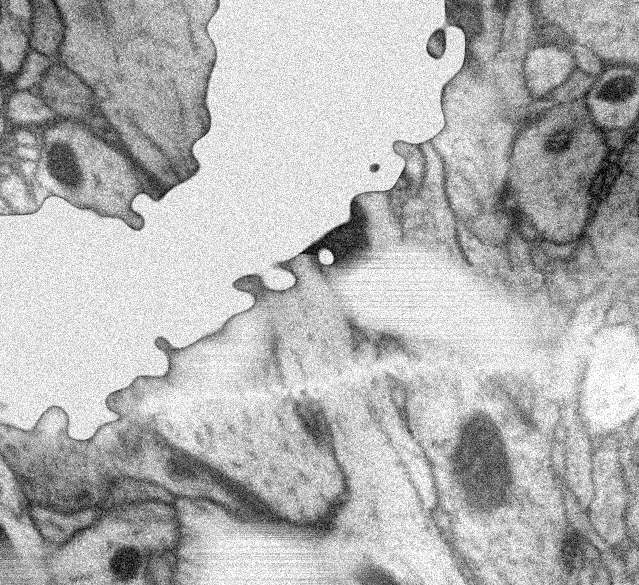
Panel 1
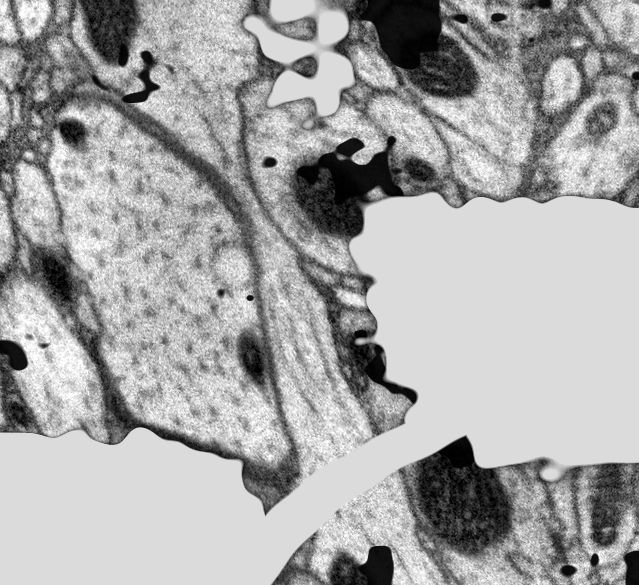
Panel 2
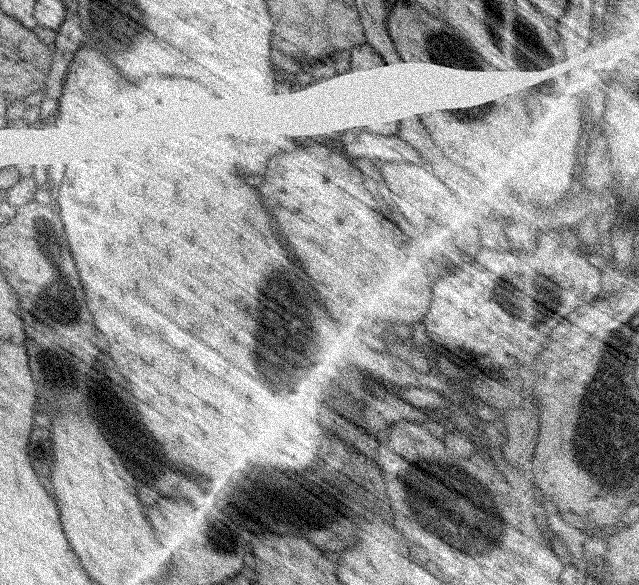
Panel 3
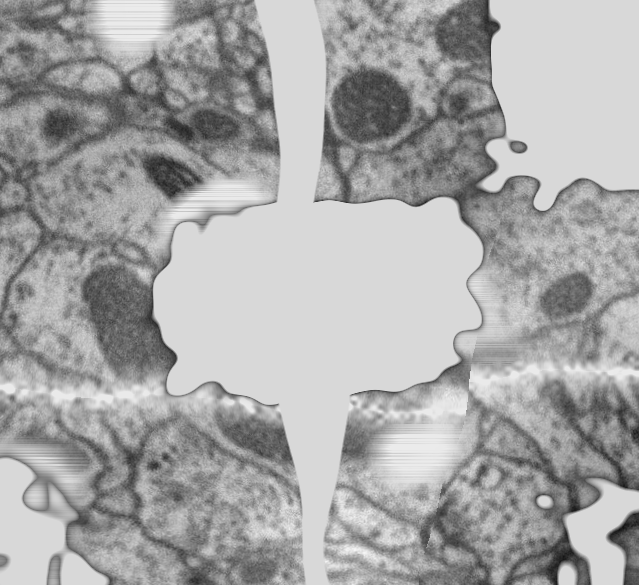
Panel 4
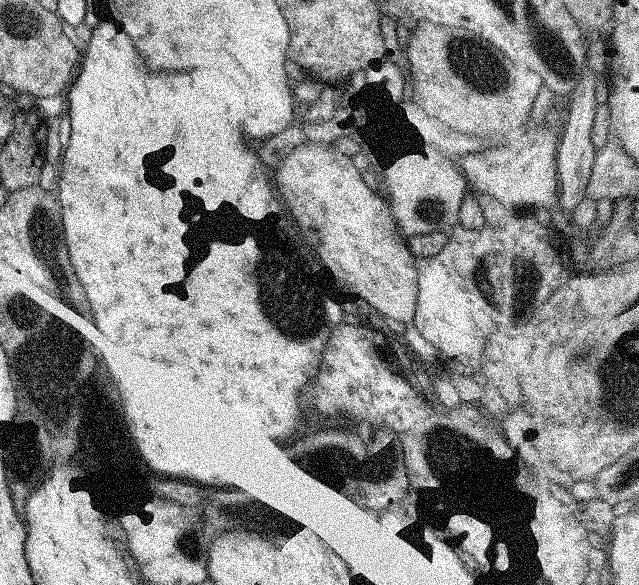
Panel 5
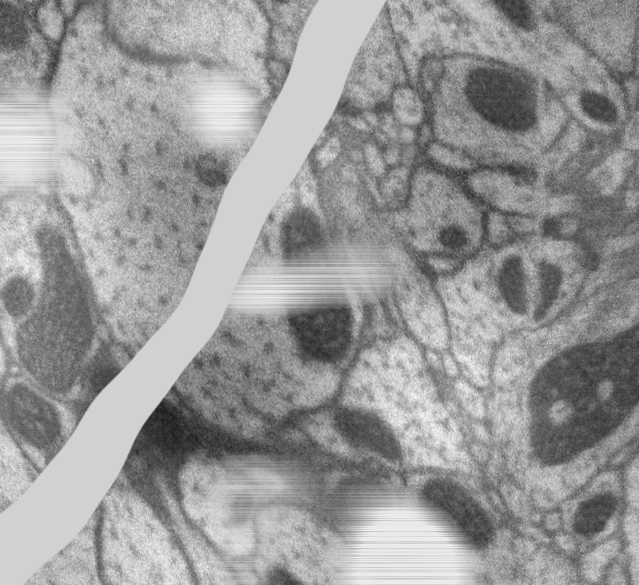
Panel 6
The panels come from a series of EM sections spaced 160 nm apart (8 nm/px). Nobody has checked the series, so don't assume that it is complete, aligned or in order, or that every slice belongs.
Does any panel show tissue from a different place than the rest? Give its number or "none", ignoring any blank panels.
4

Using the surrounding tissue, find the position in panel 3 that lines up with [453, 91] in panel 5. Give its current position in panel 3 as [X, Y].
[450, 129]

